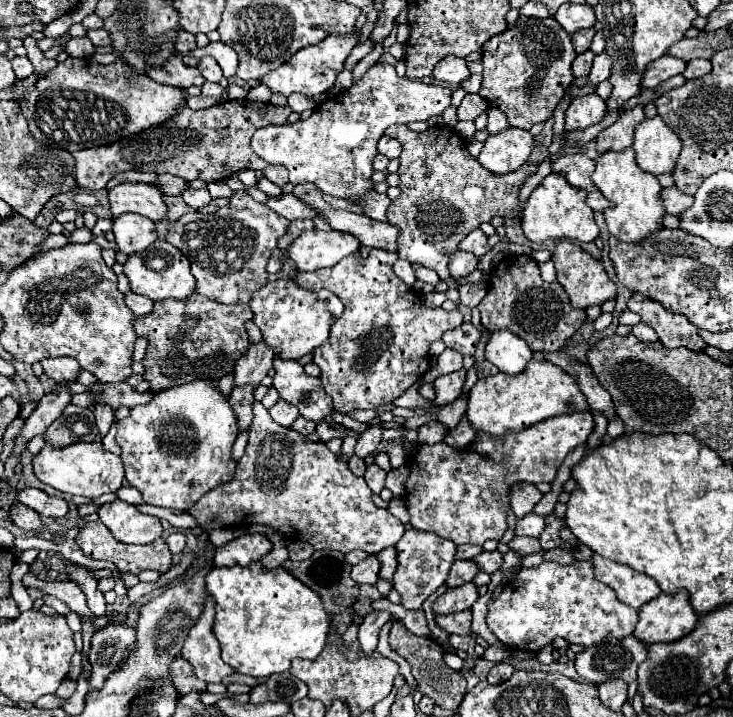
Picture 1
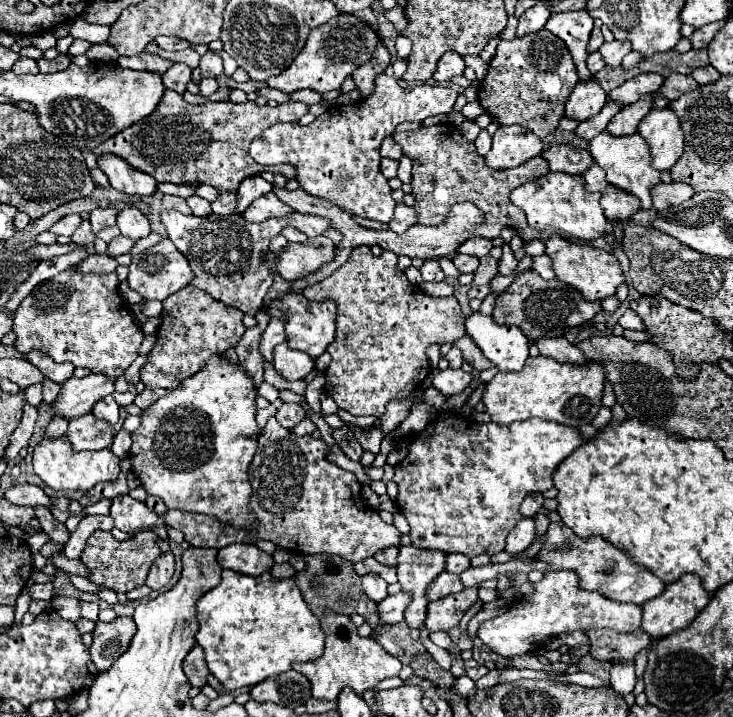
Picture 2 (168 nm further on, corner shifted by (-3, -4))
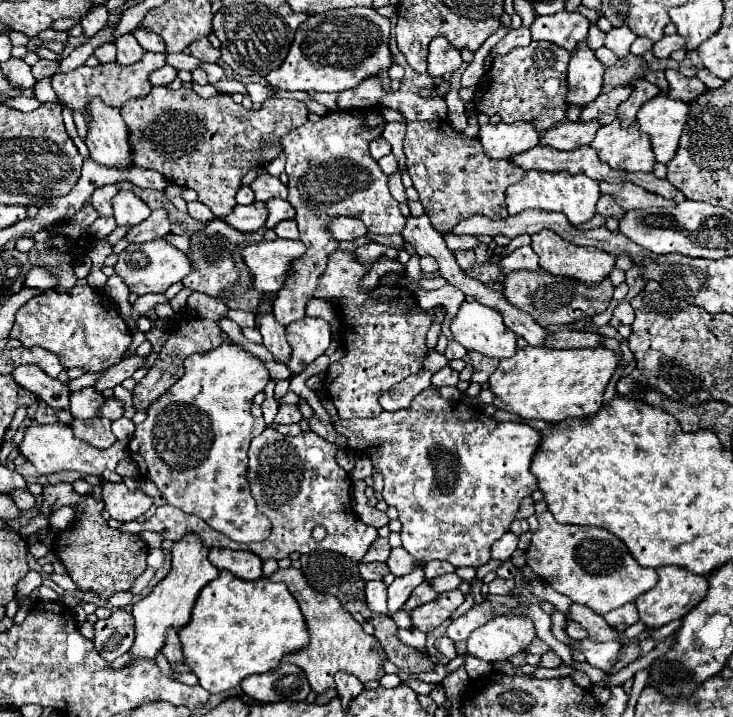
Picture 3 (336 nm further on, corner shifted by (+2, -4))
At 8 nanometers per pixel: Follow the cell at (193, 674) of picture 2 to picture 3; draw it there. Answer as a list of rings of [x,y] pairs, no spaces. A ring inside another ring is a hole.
[[[170,631],[168,637],[166,637],[166,643],[164,643],[164,657],[168,659],[168,663],[184,663],[184,653],[182,653],[182,645],[180,645],[180,639],[178,639],[178,633],[176,631]]]

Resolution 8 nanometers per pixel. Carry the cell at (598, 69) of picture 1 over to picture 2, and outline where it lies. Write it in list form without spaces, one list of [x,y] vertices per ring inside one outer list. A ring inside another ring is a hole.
[[[611,41],[611,43],[603,43],[603,47],[599,49],[603,59],[607,61],[607,65],[617,67],[621,65],[621,59],[631,51],[629,43],[621,43],[621,41]]]

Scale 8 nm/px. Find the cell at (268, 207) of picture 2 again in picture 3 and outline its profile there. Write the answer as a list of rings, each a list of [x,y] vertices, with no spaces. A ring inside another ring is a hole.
[[[254,201],[246,207],[242,205],[236,205],[234,211],[226,217],[222,217],[224,221],[228,221],[232,227],[238,227],[238,231],[244,231],[244,233],[252,233],[252,231],[258,231],[266,219],[268,219],[268,207],[264,201]]]

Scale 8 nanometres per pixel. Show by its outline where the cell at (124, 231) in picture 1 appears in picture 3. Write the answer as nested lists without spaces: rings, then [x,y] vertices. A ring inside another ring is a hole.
[[[118,191],[118,195],[112,199],[112,205],[114,205],[116,225],[120,227],[122,225],[136,227],[150,215],[148,205],[142,199],[138,199],[132,191]]]

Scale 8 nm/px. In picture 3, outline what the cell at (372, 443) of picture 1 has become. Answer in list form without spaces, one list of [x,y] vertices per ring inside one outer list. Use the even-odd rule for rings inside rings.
[[[422,369],[414,375],[410,375],[408,379],[400,381],[396,387],[392,387],[390,391],[386,391],[382,397],[380,397],[380,405],[384,411],[396,411],[396,409],[404,409],[412,403],[412,399],[422,393],[424,389],[428,389],[432,383],[430,383],[430,377],[432,373]]]

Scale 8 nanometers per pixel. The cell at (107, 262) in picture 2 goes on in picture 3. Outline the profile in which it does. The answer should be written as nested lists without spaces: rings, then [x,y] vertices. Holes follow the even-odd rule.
[[[32,267],[32,271],[28,271],[24,285],[26,287],[38,287],[38,289],[48,289],[56,285],[58,275],[52,273],[48,267]]]

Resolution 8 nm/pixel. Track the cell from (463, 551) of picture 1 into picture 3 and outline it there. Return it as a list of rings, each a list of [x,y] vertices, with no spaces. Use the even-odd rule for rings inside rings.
[[[430,561],[430,563],[424,565],[424,575],[426,575],[426,579],[434,579],[434,577],[438,577],[442,573],[450,573],[454,569],[456,567],[448,561]]]

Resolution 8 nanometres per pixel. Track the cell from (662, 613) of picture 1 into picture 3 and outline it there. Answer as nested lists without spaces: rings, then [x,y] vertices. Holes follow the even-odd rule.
[[[668,565],[668,567],[658,567],[658,577],[660,577],[658,585],[636,599],[640,621],[646,627],[662,627],[670,621],[682,619],[690,611],[690,605],[696,607],[706,597],[708,581],[702,575],[694,575],[694,573],[684,571],[676,565]]]

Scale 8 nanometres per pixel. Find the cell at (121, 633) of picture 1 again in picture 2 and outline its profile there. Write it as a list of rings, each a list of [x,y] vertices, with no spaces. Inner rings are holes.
[[[117,617],[113,623],[97,621],[93,631],[93,645],[91,645],[91,659],[99,671],[107,671],[125,647],[129,647],[135,635],[135,623],[131,617]]]

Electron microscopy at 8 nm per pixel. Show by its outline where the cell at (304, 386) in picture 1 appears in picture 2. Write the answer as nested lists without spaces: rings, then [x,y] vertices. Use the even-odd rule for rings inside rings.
[[[279,343],[273,349],[273,367],[287,381],[303,379],[313,371],[313,359],[303,351],[291,349],[287,343]]]

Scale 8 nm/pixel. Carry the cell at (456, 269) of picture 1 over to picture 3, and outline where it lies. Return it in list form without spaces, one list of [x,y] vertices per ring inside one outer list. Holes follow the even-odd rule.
[[[454,251],[454,257],[464,271],[474,267],[474,251]]]

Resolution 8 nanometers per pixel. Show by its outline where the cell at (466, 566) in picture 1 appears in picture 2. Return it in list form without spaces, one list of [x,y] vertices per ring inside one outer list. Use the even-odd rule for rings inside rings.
[[[441,573],[437,579],[433,579],[433,583],[429,585],[429,591],[427,591],[427,599],[431,601],[437,601],[437,599],[443,599],[451,593],[457,593],[461,591],[463,585],[459,581],[459,575],[453,575],[453,573]]]

